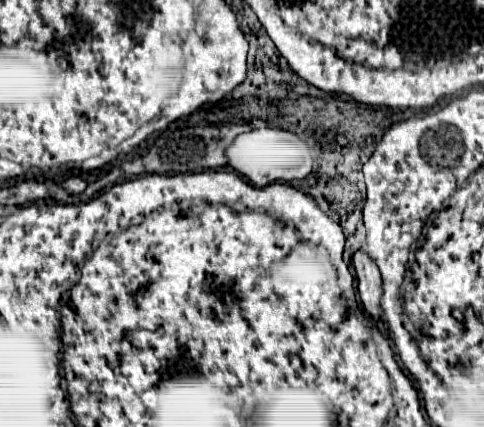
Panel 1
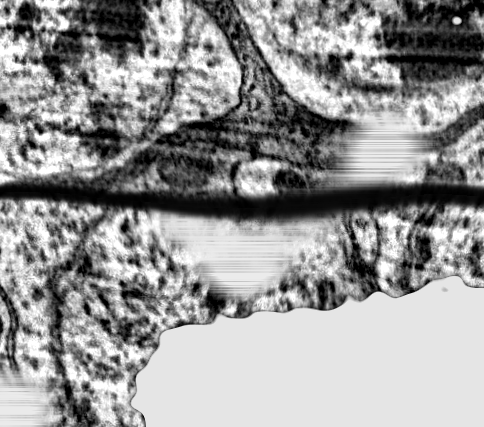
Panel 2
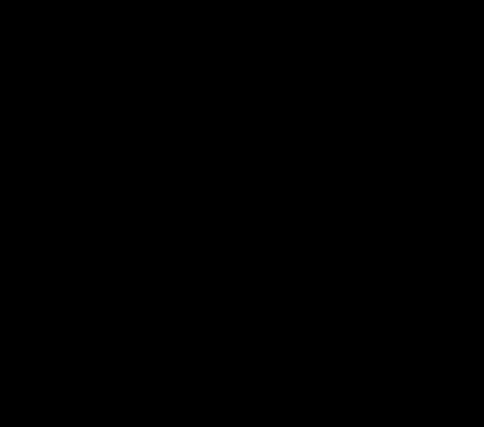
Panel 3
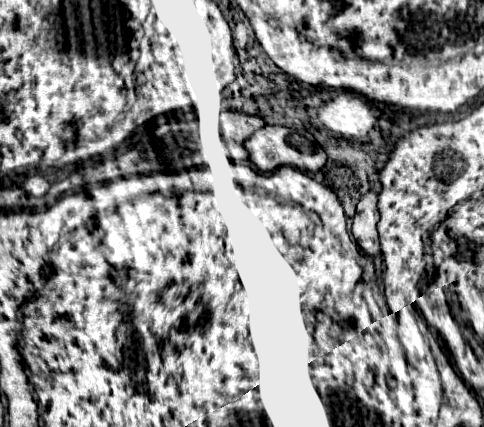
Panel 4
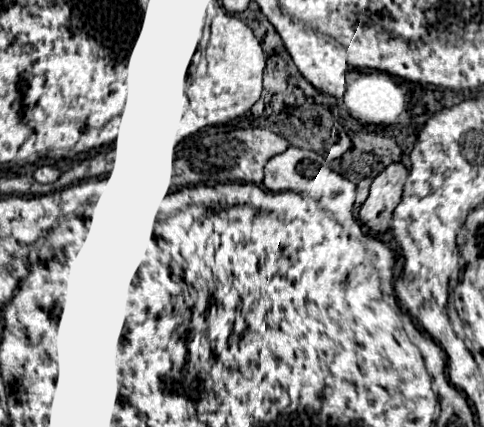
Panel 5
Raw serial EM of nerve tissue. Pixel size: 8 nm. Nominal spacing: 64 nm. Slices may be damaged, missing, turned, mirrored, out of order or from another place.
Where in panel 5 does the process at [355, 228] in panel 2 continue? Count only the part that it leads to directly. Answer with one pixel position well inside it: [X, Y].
[388, 183]

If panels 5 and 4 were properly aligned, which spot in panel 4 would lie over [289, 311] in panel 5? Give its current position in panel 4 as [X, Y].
[241, 341]

